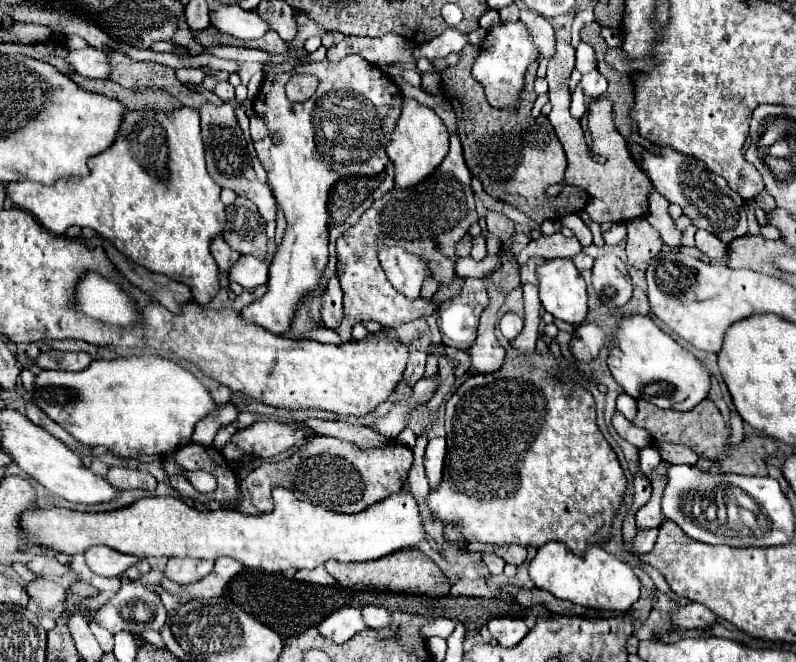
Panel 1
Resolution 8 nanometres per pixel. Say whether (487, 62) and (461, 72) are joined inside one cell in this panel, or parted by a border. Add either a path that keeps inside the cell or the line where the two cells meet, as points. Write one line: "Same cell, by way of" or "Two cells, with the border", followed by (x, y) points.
Two cells, with the border (480, 46), (479, 57), (475, 60), (475, 65), (472, 67), (473, 76), (475, 80), (478, 80), (483, 85), (487, 102), (492, 107), (511, 112)

